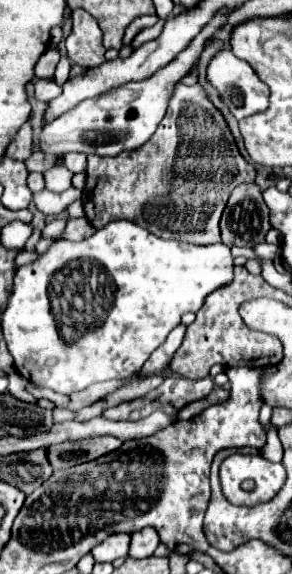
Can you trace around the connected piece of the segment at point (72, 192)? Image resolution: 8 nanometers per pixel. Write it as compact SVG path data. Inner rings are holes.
M70 187L64 193L52 193L48 189L43 189L33 194L33 202L44 215L54 215L54 213L60 213L62 209L66 209L72 201L80 199L80 195L82 193L76 187Z

